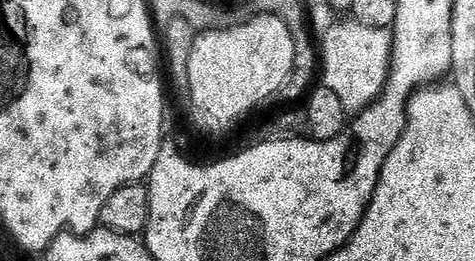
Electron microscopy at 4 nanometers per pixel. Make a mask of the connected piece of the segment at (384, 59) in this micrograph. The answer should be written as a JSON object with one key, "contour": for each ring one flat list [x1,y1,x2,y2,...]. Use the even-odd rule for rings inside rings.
{"contour":[[346,19,335,25,323,37,321,45,322,84,337,94,341,107,349,115,361,113,378,101,391,74,391,29,378,29,358,25,354,19]]}

